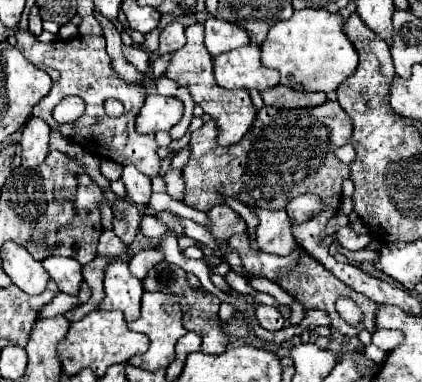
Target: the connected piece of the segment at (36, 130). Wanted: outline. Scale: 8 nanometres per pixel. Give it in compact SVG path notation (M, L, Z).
M30 116L30 120L24 126L22 138L20 138L24 168L36 168L38 164L44 162L46 154L50 152L48 136L50 136L48 124L36 116Z

